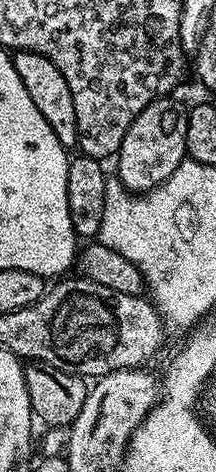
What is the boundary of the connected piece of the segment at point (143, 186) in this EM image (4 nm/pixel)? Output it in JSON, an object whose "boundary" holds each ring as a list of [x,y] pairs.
{"boundary":[[[159,97],[148,104],[128,125],[124,141],[116,156],[118,171],[116,177],[131,193],[150,191],[158,187],[187,158],[186,138],[188,137],[188,111],[174,100],[174,97]]]}

